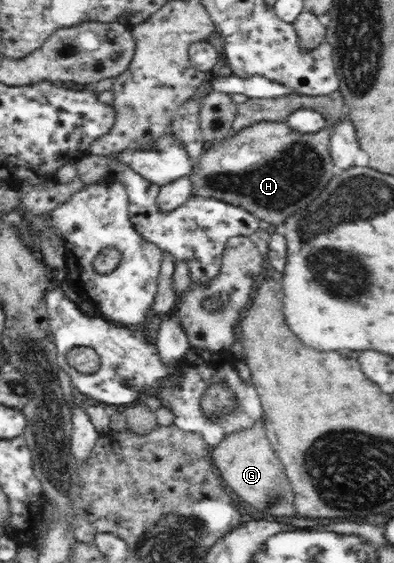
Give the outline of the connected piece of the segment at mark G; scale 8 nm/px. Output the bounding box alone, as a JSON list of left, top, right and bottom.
[211,421,295,515]

